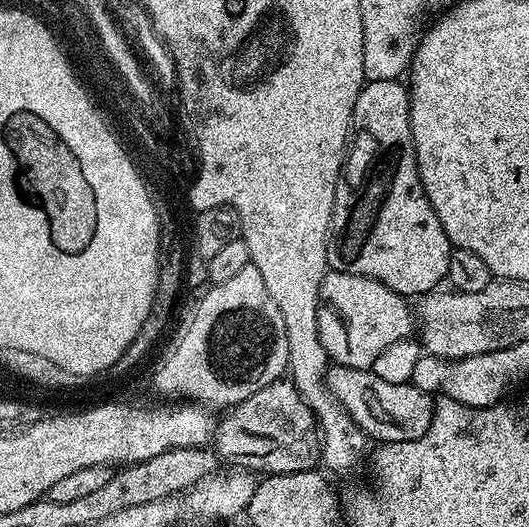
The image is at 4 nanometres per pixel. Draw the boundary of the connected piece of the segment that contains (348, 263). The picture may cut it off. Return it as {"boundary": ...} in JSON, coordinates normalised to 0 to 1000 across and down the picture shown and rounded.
{"boundary":[[[750,150],[686,156],[684,175],[673,184],[665,241],[669,250],[631,368],[624,452],[616,457],[622,512],[709,529],[762,564],[803,562],[834,539],[828,535],[843,529],[854,463],[794,343],[775,243],[775,175],[769,159]]]}

